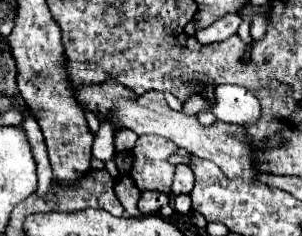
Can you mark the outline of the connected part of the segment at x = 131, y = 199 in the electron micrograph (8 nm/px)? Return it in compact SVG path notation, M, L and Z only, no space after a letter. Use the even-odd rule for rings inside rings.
M120 175L118 183L116 183L116 195L126 209L126 215L130 215L130 217L140 215L136 203L138 203L142 191L136 187L136 183L134 183L134 179L130 179L130 175Z

